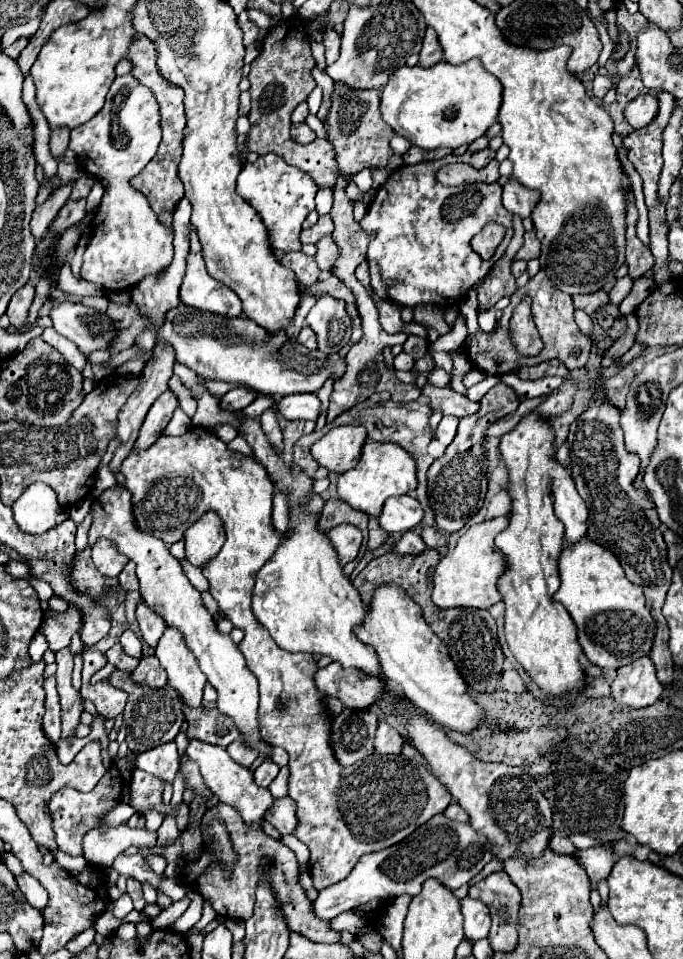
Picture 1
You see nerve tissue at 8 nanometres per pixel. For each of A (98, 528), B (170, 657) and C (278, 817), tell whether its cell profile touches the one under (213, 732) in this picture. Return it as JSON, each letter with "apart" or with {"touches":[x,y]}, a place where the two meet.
{"A":{"touches":[229,717]},"B":{"touches":[193,706]},"C":"apart"}

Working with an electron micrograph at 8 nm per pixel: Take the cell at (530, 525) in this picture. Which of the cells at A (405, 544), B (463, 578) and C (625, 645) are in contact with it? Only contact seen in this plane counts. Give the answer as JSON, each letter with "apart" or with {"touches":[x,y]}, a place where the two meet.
{"A":"apart","B":{"touches":[502,557]},"C":{"touches":[559,588]}}

